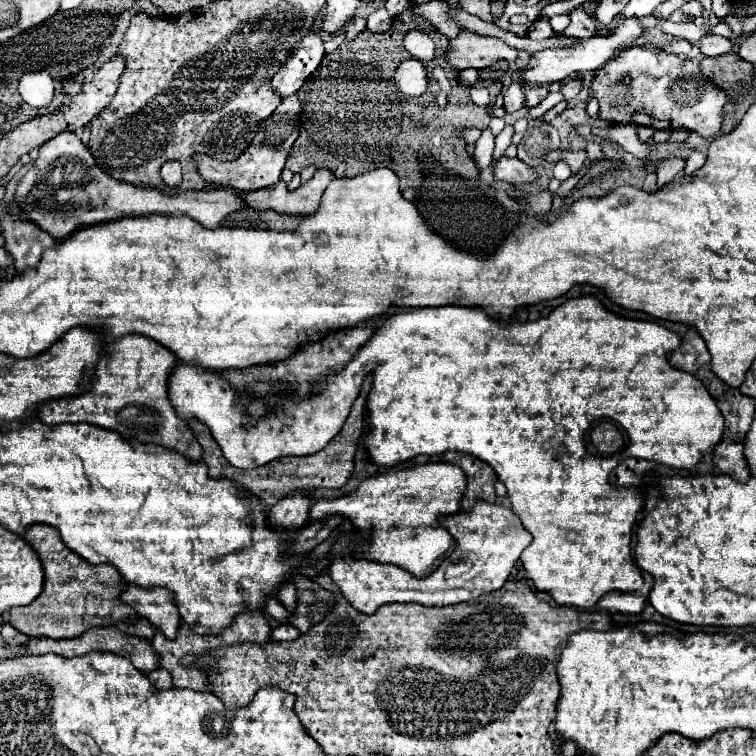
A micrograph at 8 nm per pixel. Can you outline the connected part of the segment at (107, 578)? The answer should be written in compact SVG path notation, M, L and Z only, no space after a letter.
M29 526L25 530L25 540L41 558L45 570L43 592L27 606L17 606L9 610L9 624L29 638L75 638L95 626L113 626L117 622L137 622L139 614L121 602L119 594L125 588L123 576L109 564L93 566L69 550L59 532L49 526Z

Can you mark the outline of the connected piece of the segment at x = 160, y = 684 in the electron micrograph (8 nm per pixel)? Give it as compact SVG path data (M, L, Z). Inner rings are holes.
M165 668L153 670L151 674L147 674L147 678L149 678L149 682L151 682L155 688L159 688L159 690L165 690L165 688L171 688L171 686L173 686L173 684L171 684L171 674L169 674Z

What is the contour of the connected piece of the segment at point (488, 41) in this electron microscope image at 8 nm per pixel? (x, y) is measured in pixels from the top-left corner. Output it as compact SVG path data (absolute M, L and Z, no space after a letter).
M461 30L457 38L449 40L449 48L445 52L445 60L455 68L487 68L497 60L507 60L513 64L519 58L519 50L507 46L499 38L481 36L469 30Z

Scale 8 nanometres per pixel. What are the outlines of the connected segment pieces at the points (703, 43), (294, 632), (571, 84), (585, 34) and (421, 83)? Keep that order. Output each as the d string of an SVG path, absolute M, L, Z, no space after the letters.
M709 34L709 36L703 36L699 40L699 50L705 56L723 56L723 54L733 52L733 42L729 38L723 38L723 36Z
M279 624L277 628L271 630L271 640L293 640L299 634L301 632L295 626L291 626L291 624Z
M569 80L567 84L563 84L561 88L561 94L563 94L563 100L573 100L577 94L581 92L581 80Z
M573 8L569 12L569 18L571 18L571 24L567 26L567 36L583 38L583 40L595 36L595 22L583 8Z
M415 58L403 60L395 72L395 84L397 90L405 96L421 96L427 88L425 66Z

